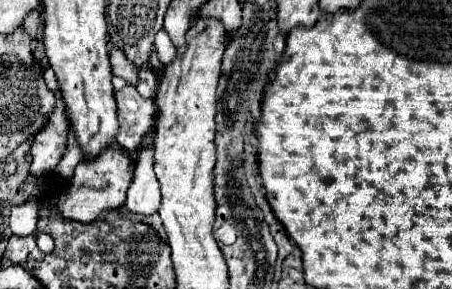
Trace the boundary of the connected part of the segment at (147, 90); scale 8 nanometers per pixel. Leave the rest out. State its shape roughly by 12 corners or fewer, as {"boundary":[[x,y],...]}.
{"boundary":[[140,71],[136,85],[142,97],[156,95],[156,75]]}

